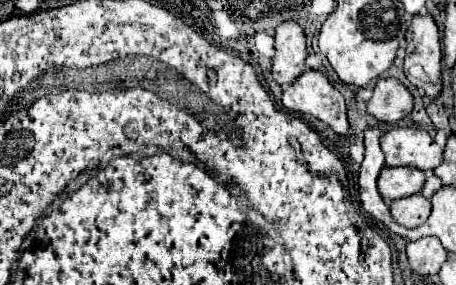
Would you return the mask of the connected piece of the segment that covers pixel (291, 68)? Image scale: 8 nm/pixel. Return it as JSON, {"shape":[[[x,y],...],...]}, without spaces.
{"shape":[[[284,21],[276,27],[276,55],[272,59],[272,77],[280,85],[292,83],[302,71],[308,57],[306,35],[296,21]]]}

